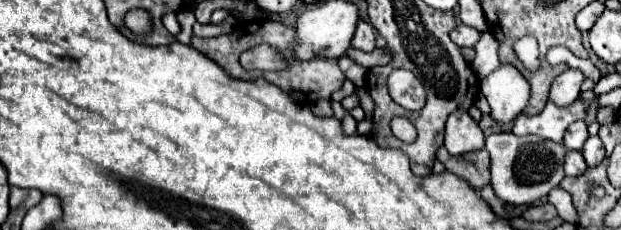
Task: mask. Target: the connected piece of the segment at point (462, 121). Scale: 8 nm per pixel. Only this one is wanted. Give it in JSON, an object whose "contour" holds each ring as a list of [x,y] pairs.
{"contour":[[[455,111],[447,119],[445,147],[449,155],[463,155],[467,151],[477,151],[485,147],[485,137],[481,127],[471,119],[467,111]]]}

